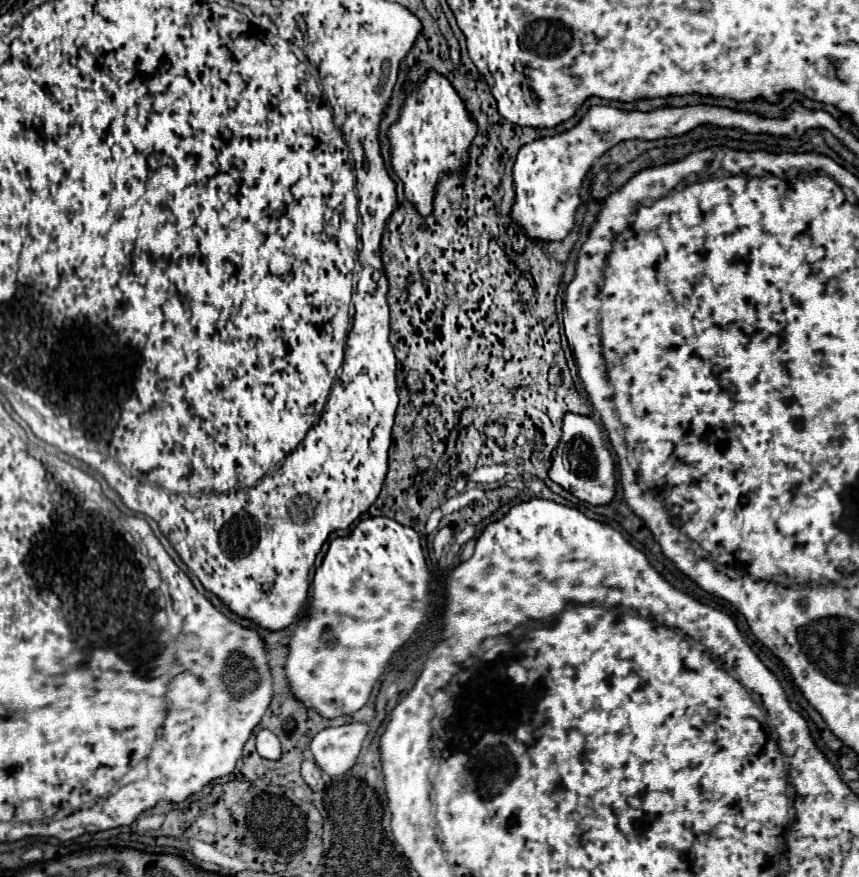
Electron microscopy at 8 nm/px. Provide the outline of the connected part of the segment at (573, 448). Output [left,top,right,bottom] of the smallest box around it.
[550,414,616,506]

